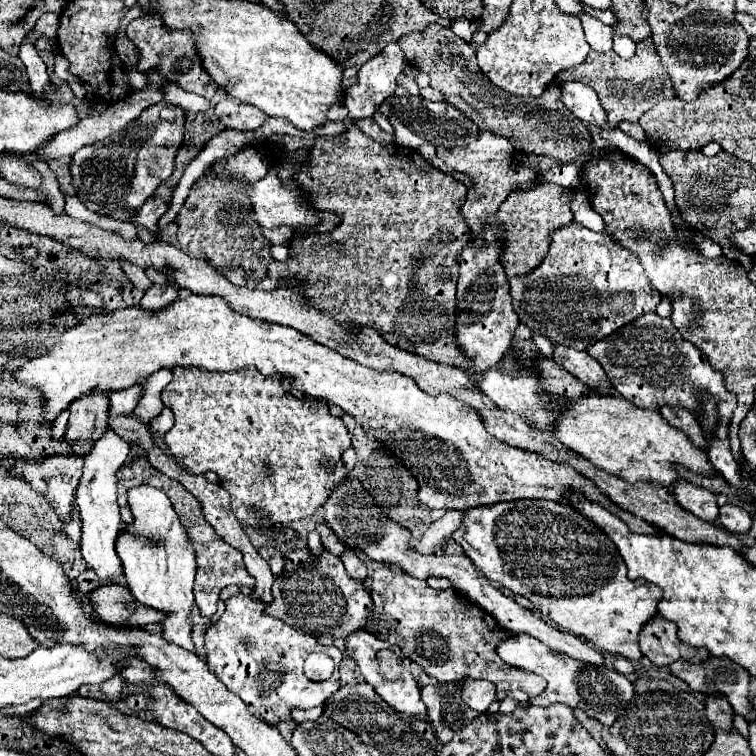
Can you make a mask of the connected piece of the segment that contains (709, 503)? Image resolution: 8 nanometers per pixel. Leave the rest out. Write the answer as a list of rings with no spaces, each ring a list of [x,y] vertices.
[[[691,482],[681,484],[681,488],[677,488],[677,492],[673,492],[677,502],[689,510],[691,514],[699,516],[701,520],[707,522],[715,522],[719,516],[719,504],[717,498],[711,490],[703,488],[703,486],[695,486]]]

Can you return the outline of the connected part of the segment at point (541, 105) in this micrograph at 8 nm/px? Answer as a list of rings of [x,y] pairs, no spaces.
[[[429,24],[423,32],[411,32],[405,36],[405,40],[401,40],[399,46],[411,66],[429,74],[431,88],[439,90],[445,102],[457,106],[469,118],[477,120],[481,130],[489,130],[499,136],[511,136],[511,142],[515,140],[523,152],[551,156],[563,164],[571,164],[583,152],[587,152],[589,160],[593,160],[613,150],[593,148],[591,132],[565,108],[565,104],[561,104],[561,90],[557,84],[549,84],[539,98],[521,98],[499,90],[477,66],[475,48],[441,24]]]

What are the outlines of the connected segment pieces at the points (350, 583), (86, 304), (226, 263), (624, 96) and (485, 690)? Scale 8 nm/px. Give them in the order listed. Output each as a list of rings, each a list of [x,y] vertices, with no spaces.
[[[309,548],[289,550],[283,572],[279,578],[275,578],[271,592],[273,600],[265,606],[265,614],[311,636],[347,638],[365,626],[367,614],[373,606],[365,584],[353,580],[341,564],[341,558],[329,550],[323,550],[319,558],[315,558]]]
[[[83,288],[83,290],[81,290],[81,306],[83,306],[83,308],[103,310],[103,298],[101,298],[97,292]]]
[[[207,178],[203,182],[197,182],[191,188],[191,194],[187,202],[183,204],[177,220],[179,220],[179,244],[181,250],[187,254],[205,254],[205,258],[217,266],[217,268],[245,268],[249,272],[249,286],[259,280],[261,274],[265,274],[265,268],[273,260],[269,254],[271,242],[261,234],[261,226],[253,220],[253,210],[249,208],[247,196],[241,192],[241,188],[247,182],[243,180],[225,180],[219,182],[215,178]]]
[[[651,38],[637,42],[637,54],[629,60],[617,56],[613,50],[611,52],[591,50],[585,62],[565,72],[559,72],[557,82],[561,80],[573,80],[573,82],[583,82],[591,86],[597,92],[603,110],[607,112],[607,124],[611,128],[619,128],[619,122],[625,122],[625,120],[637,122],[641,114],[653,108],[653,104],[657,104],[659,100],[675,98],[669,74],[665,72],[665,66],[661,64],[661,58],[657,56],[657,50],[653,48]]]
[[[463,680],[461,698],[471,710],[487,712],[489,704],[495,700],[495,684],[487,680]]]

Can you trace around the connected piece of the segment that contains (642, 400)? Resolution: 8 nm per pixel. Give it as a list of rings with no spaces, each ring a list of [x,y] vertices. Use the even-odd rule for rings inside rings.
[[[657,314],[641,316],[633,324],[627,324],[625,328],[619,328],[613,332],[613,336],[607,336],[593,346],[587,348],[589,356],[595,358],[601,368],[605,370],[611,386],[629,402],[633,402],[639,408],[661,408],[661,404],[673,404],[689,408],[691,412],[699,412],[699,402],[695,400],[695,390],[707,390],[713,396],[719,398],[719,428],[715,432],[709,458],[713,460],[713,466],[725,476],[727,484],[733,486],[733,492],[739,500],[753,500],[751,488],[741,480],[739,466],[731,454],[729,448],[729,420],[733,414],[733,408],[737,406],[737,400],[731,396],[731,392],[725,388],[725,380],[721,374],[713,372],[713,366],[709,366],[709,360],[705,360],[705,354],[689,344],[687,340],[681,340],[677,336],[677,330],[671,322],[661,322]]]

